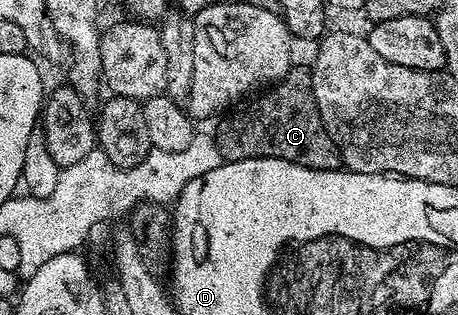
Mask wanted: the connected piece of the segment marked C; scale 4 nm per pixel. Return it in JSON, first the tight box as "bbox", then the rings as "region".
{"bbox":[213,66,341,171],"region":[[[292,66],[285,78],[264,91],[267,91],[264,95],[244,98],[218,120],[219,128],[213,131],[213,138],[223,160],[232,163],[246,159],[280,159],[314,171],[336,170],[341,163],[339,146],[329,137],[319,116],[311,92],[310,70],[306,66]]]}

